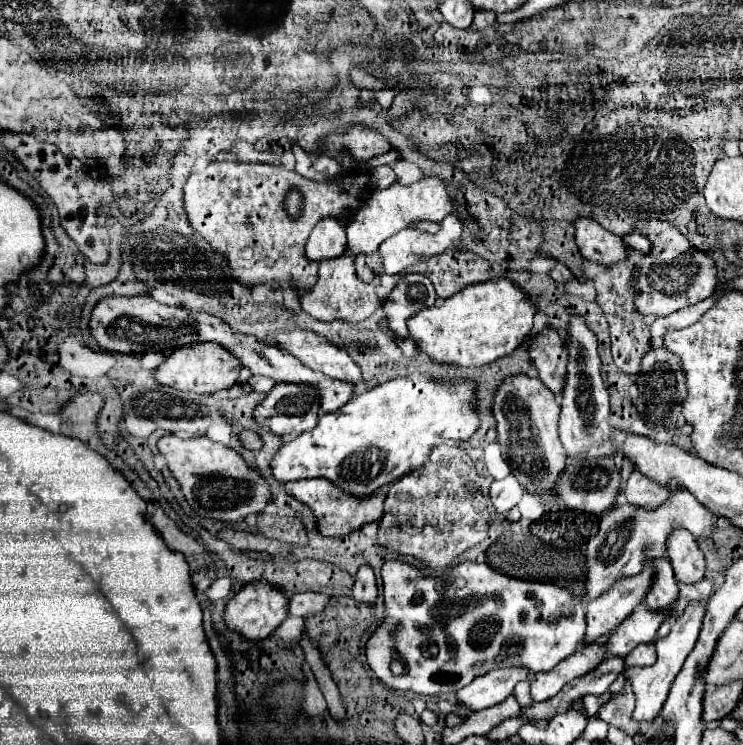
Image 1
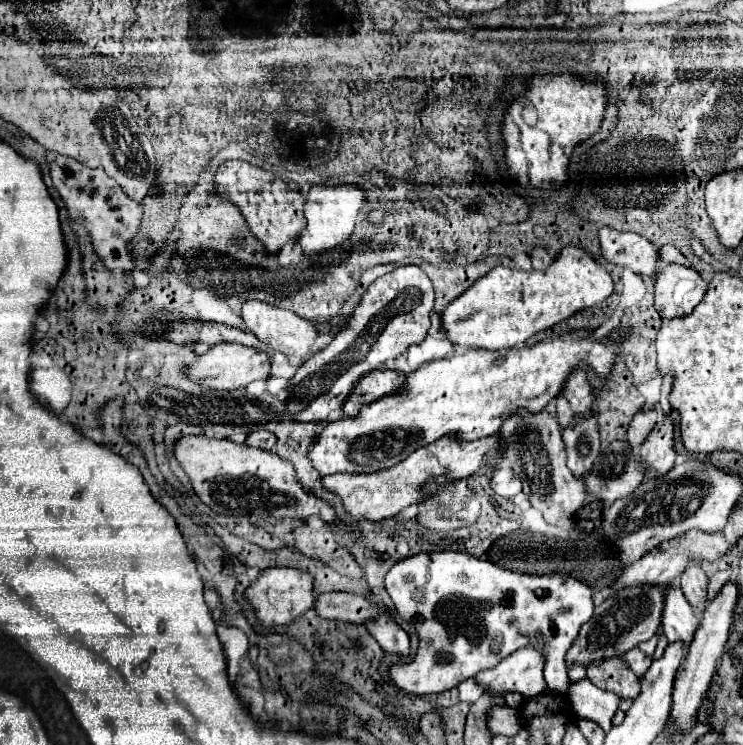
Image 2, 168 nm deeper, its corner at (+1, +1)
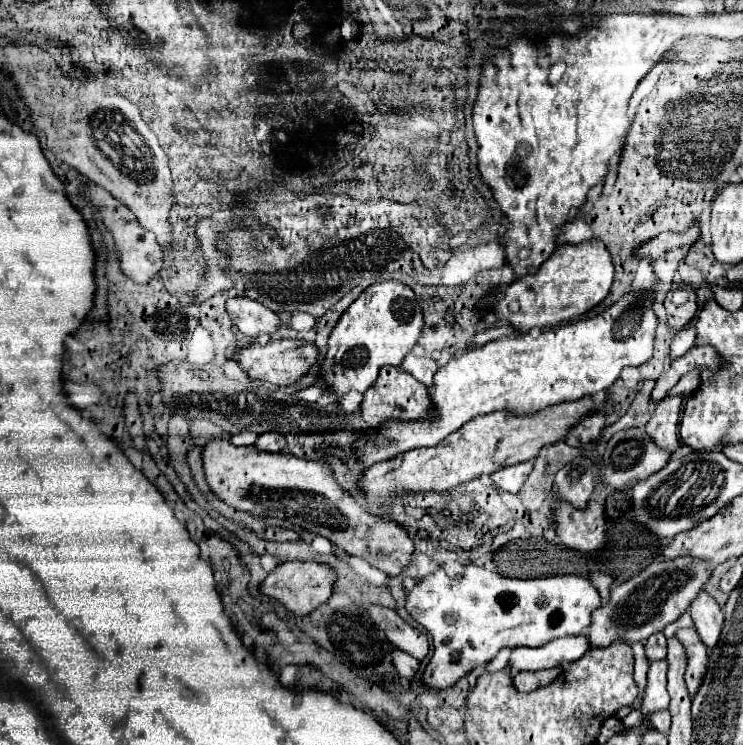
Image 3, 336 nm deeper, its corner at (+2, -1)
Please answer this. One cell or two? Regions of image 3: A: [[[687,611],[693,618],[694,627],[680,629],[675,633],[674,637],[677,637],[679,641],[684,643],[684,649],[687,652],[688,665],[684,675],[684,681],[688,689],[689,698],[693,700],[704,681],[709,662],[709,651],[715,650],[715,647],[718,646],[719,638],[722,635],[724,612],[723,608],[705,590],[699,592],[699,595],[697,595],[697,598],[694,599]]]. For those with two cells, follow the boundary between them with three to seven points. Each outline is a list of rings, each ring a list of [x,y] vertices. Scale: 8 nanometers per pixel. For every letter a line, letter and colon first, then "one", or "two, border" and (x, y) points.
A: two, border (693, 627), (700, 640), (709, 650)

